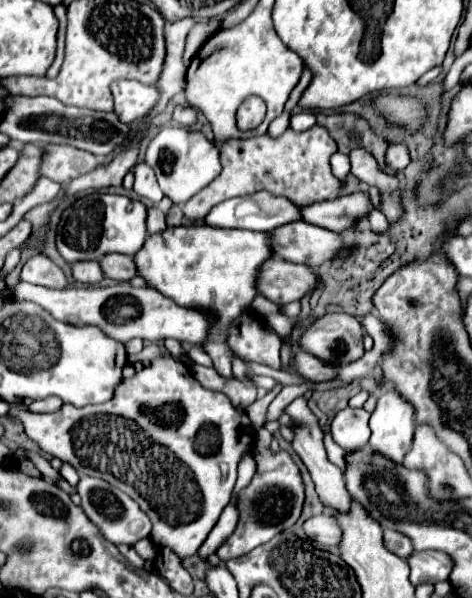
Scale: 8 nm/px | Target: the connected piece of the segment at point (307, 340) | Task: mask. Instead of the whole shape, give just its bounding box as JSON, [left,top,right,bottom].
[300,315,364,365]

